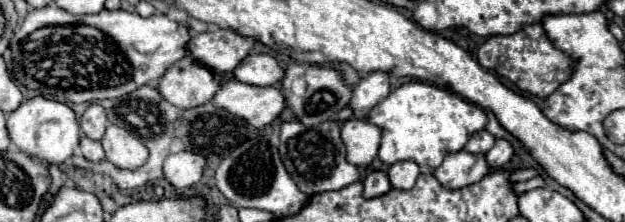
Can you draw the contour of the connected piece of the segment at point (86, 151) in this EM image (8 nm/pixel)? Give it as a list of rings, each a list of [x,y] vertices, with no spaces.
[[[85,135],[81,137],[81,143],[79,143],[79,147],[81,147],[81,153],[83,153],[83,157],[85,157],[85,159],[89,159],[89,161],[101,161],[101,159],[105,157],[101,143],[95,143],[93,139],[87,139]]]

